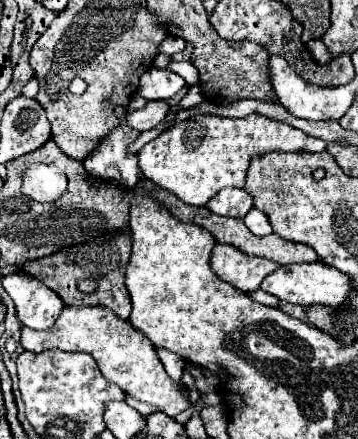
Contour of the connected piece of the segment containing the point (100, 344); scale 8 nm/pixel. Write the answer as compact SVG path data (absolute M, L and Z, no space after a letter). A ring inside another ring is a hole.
M67 307L63 309L57 323L47 331L35 331L29 327L21 329L21 345L33 353L41 353L45 349L61 349L61 351L79 351L89 353L101 373L107 377L109 383L119 385L127 395L135 397L137 401L155 405L159 411L175 417L179 411L189 407L189 401L183 399L177 387L171 383L169 375L165 373L155 347L151 341L135 329L129 321L119 319L111 309L103 307Z

